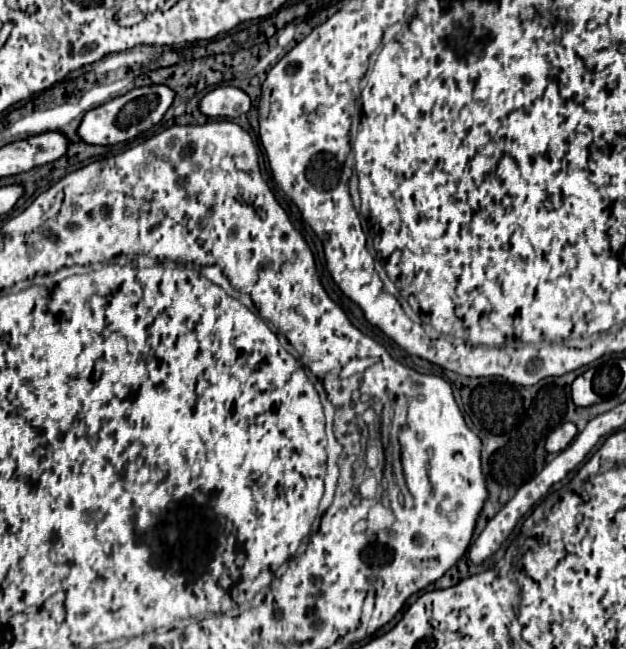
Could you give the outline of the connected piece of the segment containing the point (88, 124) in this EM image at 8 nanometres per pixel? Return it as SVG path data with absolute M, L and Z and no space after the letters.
M148 84L142 88L134 88L134 90L126 92L124 96L118 96L106 104L86 112L84 120L78 128L78 134L84 142L100 144L100 146L132 140L162 120L162 116L174 102L174 96L176 96L176 92L166 84Z

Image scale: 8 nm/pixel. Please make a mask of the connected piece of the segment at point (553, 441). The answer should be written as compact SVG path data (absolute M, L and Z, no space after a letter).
M564 422L562 426L554 428L548 436L546 436L546 452L558 454L562 450L566 450L566 446L570 446L570 442L576 438L576 424L574 422Z

